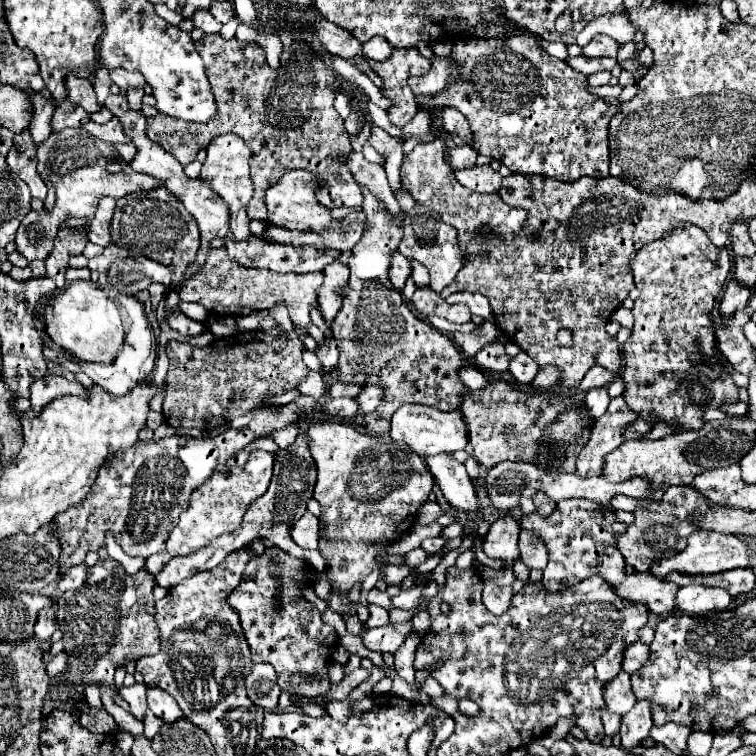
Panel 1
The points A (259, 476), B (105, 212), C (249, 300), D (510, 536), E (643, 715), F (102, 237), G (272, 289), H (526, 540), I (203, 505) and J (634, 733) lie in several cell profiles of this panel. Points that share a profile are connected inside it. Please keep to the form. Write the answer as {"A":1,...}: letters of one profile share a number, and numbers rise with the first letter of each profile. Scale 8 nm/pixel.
{"A":1,"B":2,"C":3,"D":4,"E":5,"F":2,"G":3,"H":6,"I":1,"J":5}

